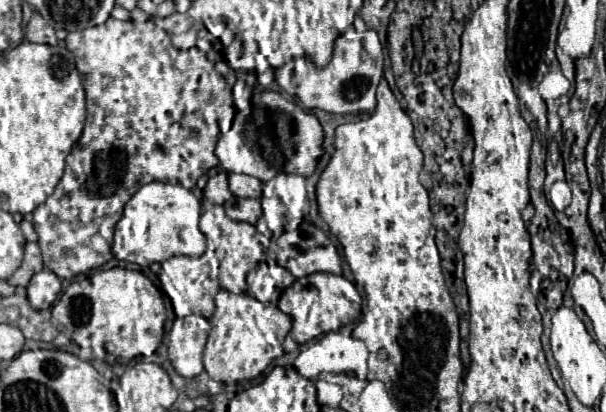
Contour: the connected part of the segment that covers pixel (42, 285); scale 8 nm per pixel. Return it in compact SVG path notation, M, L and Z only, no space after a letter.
M51 270L37 272L27 286L27 300L35 310L47 310L61 293L61 280Z

